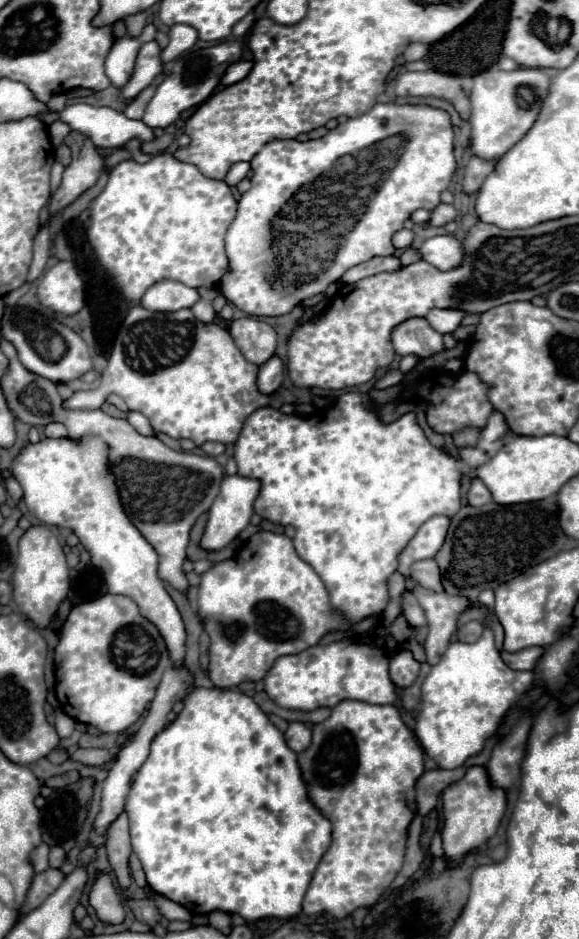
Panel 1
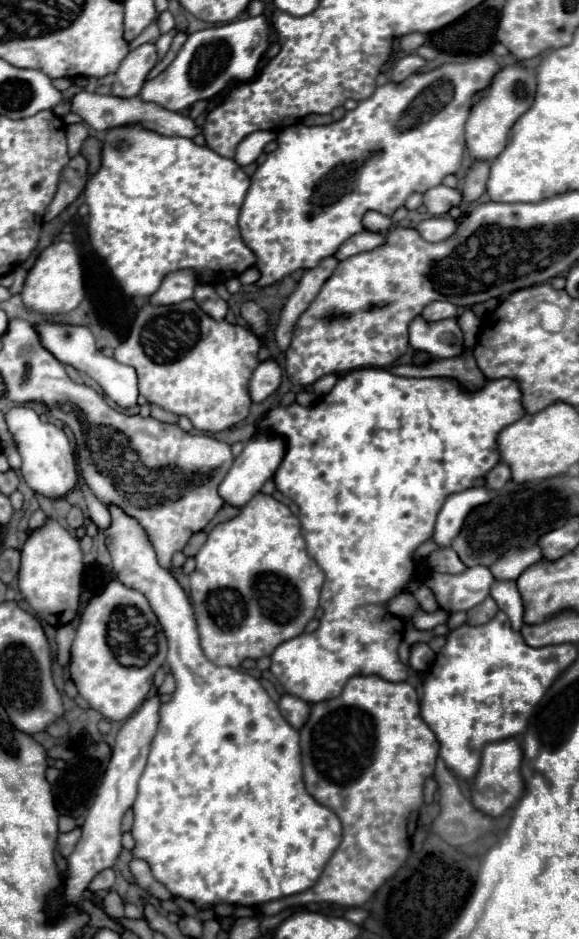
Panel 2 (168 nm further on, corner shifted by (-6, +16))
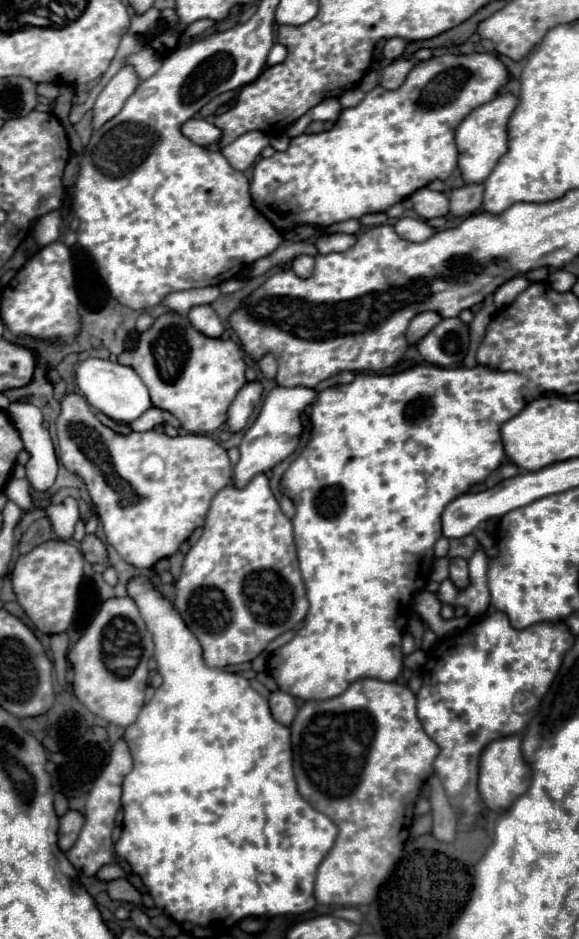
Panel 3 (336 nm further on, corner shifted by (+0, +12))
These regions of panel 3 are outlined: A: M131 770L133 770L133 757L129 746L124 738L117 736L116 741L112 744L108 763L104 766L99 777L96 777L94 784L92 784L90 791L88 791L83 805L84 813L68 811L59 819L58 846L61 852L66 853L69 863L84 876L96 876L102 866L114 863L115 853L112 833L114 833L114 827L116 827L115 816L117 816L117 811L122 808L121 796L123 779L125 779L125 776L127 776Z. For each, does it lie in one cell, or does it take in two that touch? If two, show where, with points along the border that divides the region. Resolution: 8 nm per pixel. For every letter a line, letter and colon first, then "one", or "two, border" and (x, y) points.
A: two, border (84, 813), (80, 831), (73, 845), (66, 853)

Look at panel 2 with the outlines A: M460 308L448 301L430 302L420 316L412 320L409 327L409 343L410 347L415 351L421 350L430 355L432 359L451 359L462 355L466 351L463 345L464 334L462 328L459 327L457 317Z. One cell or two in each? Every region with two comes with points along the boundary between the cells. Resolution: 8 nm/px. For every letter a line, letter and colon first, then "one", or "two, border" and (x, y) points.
A: two, border (420, 316), (432, 322), (446, 317), (456, 317)

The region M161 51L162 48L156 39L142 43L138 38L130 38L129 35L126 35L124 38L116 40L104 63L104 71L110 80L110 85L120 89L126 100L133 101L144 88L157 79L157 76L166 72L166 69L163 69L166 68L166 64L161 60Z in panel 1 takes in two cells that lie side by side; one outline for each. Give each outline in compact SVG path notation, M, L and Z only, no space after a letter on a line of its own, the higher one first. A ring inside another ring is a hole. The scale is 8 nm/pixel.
M129 35L112 44L104 63L104 71L110 80L110 85L122 89L129 82L141 46L142 42L138 38L130 38Z
M156 39L150 42L143 42L139 53L137 53L137 60L133 75L130 76L129 82L120 89L123 97L128 101L133 99L147 88L157 76L165 73L166 64L161 60L161 51Z

